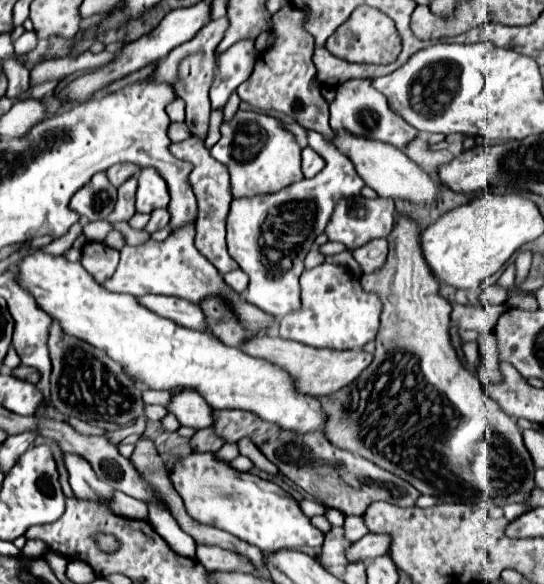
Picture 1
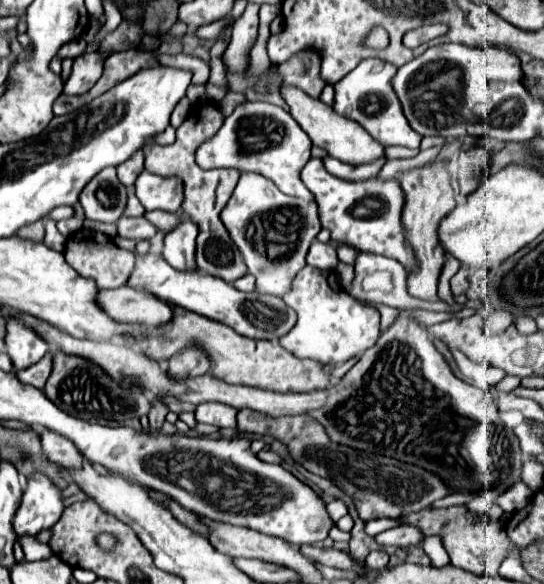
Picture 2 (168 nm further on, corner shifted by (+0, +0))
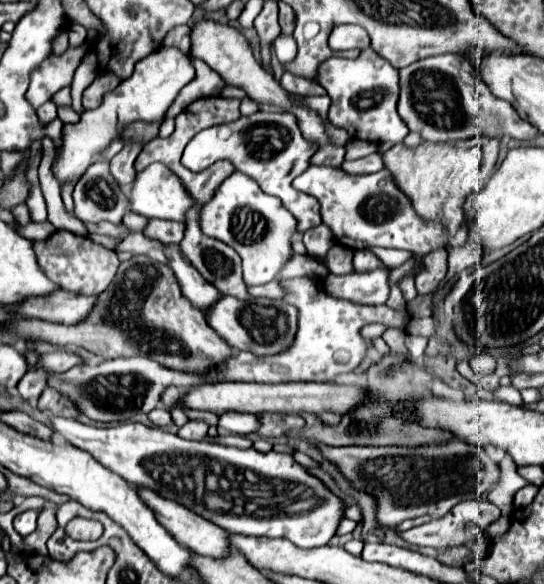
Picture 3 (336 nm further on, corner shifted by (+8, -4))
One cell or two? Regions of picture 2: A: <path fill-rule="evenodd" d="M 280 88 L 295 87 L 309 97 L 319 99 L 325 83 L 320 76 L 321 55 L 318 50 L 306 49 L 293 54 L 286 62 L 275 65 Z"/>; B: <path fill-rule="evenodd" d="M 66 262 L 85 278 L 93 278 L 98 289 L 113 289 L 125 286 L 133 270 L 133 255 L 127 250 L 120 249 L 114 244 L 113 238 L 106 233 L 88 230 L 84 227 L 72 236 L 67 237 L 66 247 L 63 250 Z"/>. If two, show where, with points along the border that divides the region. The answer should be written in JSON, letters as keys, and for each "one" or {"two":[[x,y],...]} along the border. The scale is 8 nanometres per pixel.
{"A":"one","B":"one"}

